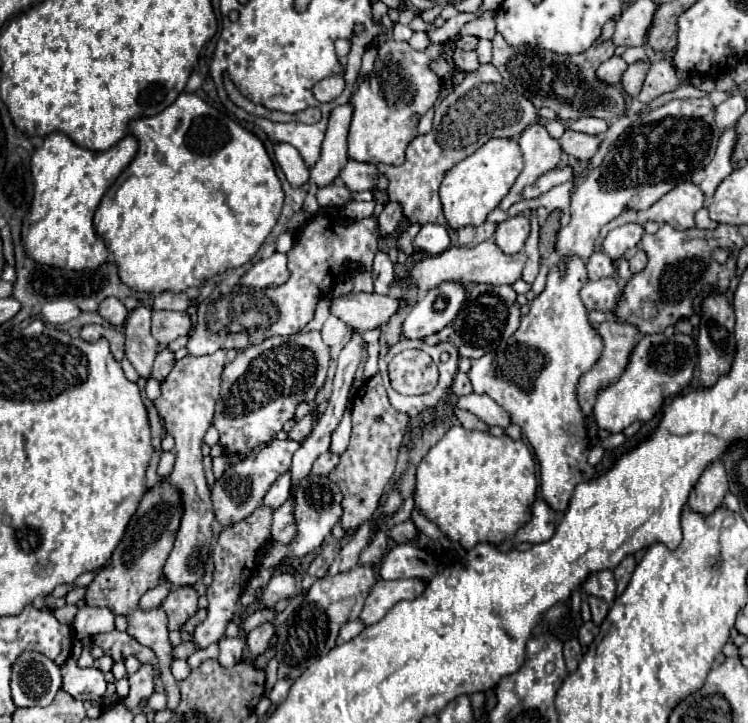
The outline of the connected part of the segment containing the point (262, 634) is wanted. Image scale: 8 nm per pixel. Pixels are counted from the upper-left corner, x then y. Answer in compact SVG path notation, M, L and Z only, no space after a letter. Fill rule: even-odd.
M262 623L260 627L256 627L248 633L248 649L250 649L252 657L258 657L260 653L266 651L272 635L274 635L274 625L272 623Z

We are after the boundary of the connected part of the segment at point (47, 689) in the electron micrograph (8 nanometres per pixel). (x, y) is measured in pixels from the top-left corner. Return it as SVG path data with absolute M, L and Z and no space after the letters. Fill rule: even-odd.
M24 651L12 665L10 689L16 707L50 705L60 687L60 667L42 653Z

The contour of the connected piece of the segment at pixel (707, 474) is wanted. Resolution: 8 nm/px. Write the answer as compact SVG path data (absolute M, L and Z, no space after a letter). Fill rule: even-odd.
M712 461L704 469L700 479L696 481L696 485L690 493L690 499L688 499L688 507L692 511L710 515L710 511L714 511L716 507L722 505L722 499L726 493L728 493L726 471L720 461Z

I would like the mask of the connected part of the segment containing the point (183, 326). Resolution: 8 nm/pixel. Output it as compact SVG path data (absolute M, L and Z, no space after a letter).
M152 311L152 335L162 347L188 333L190 315L186 311Z

